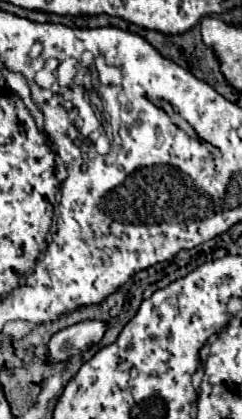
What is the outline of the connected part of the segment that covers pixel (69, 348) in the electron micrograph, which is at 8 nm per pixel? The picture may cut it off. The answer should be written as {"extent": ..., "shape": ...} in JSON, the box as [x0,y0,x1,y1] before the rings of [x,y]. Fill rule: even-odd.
{"extent":[49,319,107,361],"shape":[[[87,319],[61,329],[49,341],[49,361],[65,361],[87,351],[91,345],[101,341],[105,331],[107,323],[101,319]]]}

